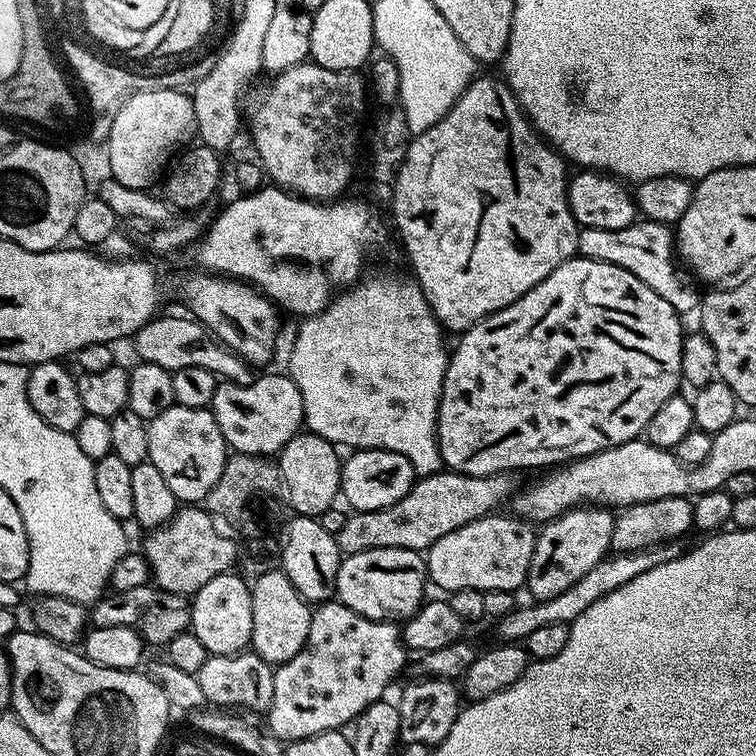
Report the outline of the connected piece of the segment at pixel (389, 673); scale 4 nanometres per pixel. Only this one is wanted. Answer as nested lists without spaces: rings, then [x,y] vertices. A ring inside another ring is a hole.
[[[335,598],[321,603],[313,611],[310,634],[302,650],[274,671],[274,698],[266,713],[268,729],[280,741],[291,742],[343,729],[343,724],[351,725],[375,700],[385,695],[388,683],[404,668],[404,656],[406,649],[402,632],[395,623],[366,618]]]

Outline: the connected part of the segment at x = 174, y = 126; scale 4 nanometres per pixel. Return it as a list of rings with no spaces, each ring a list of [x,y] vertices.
[[[173,86],[139,92],[118,110],[106,133],[111,179],[117,180],[122,186],[151,189],[156,175],[158,180],[173,157],[193,143],[197,130],[192,97],[187,91],[179,92],[178,88]]]

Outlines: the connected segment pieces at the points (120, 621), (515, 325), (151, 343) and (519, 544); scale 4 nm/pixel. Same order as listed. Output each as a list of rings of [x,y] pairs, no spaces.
[[[151,583],[138,586],[138,590],[109,591],[90,608],[90,624],[94,628],[130,626],[140,633],[149,645],[167,646],[178,634],[189,631],[192,623],[192,605],[189,597],[170,594]]]
[[[573,258],[562,262],[562,266],[558,266],[558,270],[554,270],[542,282],[538,282],[538,286],[534,286],[526,294],[522,294],[522,298],[518,298],[518,302],[514,302],[510,306],[506,306],[502,310],[498,310],[492,316],[487,316],[484,320],[480,320],[469,328],[467,332],[459,337],[460,345],[455,349],[451,349],[448,358],[448,369],[444,375],[444,385],[442,386],[442,394],[440,395],[440,405],[438,406],[438,414],[436,415],[436,441],[440,447],[440,459],[445,469],[453,472],[461,472],[467,476],[493,476],[495,472],[512,472],[520,470],[516,468],[544,468],[549,466],[560,466],[565,462],[571,462],[583,457],[601,452],[607,448],[618,446],[627,440],[637,439],[647,429],[650,418],[654,418],[654,414],[658,414],[658,410],[662,406],[662,402],[666,402],[671,396],[677,395],[678,389],[681,387],[682,377],[680,367],[682,366],[682,346],[684,345],[684,337],[686,329],[680,325],[682,320],[681,313],[676,311],[674,306],[670,306],[670,302],[666,302],[666,298],[662,298],[654,290],[650,290],[650,286],[646,286],[638,278],[634,278],[634,274],[630,274],[630,270],[622,270],[622,266],[614,266],[610,262],[598,262],[597,260],[586,260],[583,258]]]
[[[160,314],[146,322],[146,326],[142,326],[142,330],[138,330],[134,337],[137,357],[154,362],[154,366],[162,366],[171,373],[182,370],[182,366],[202,366],[202,370],[210,370],[217,378],[238,386],[246,386],[254,379],[253,365],[225,348],[199,320],[184,316]]]
[[[489,514],[446,534],[446,538],[438,538],[426,550],[426,563],[428,566],[428,579],[433,585],[441,588],[444,594],[457,592],[463,588],[473,588],[485,593],[490,590],[506,590],[516,592],[523,589],[528,583],[530,558],[534,558],[537,529],[529,521],[517,518],[515,515],[500,516]]]

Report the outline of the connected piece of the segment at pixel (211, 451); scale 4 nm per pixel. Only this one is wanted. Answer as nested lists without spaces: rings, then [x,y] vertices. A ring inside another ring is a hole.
[[[175,403],[170,410],[166,410],[166,414],[158,414],[158,418],[150,421],[148,437],[148,460],[158,466],[162,478],[166,478],[170,490],[174,490],[177,501],[203,501],[218,482],[226,459],[224,436],[218,430],[218,422],[211,411]]]

